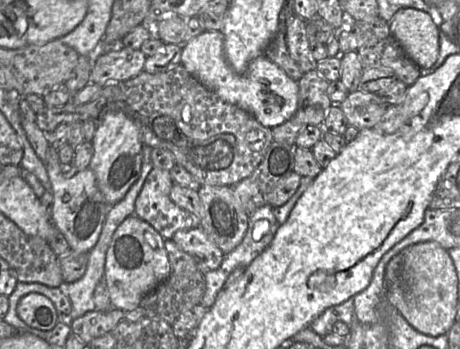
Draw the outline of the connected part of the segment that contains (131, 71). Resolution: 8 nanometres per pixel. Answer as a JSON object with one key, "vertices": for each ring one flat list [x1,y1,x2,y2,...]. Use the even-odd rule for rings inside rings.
{"vertices":[[115,46,102,53,90,75,91,84,101,87,132,79,144,71,147,56,140,50]]}

